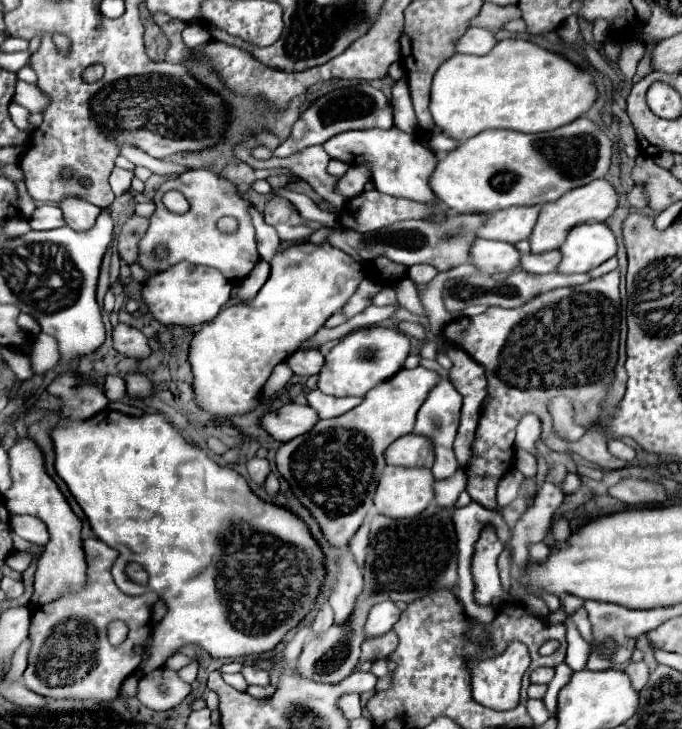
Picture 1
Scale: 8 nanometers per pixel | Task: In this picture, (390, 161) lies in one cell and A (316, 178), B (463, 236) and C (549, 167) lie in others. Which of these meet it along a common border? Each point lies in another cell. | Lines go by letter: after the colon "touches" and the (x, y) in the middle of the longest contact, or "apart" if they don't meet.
A: touches (325, 151)
B: touches (437, 221)
C: touches (432, 190)

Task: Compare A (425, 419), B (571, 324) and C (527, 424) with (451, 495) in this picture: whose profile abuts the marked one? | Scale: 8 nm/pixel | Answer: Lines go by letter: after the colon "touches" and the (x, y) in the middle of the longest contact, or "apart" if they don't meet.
A: touches (447, 477)
B: touches (465, 478)
C: apart

